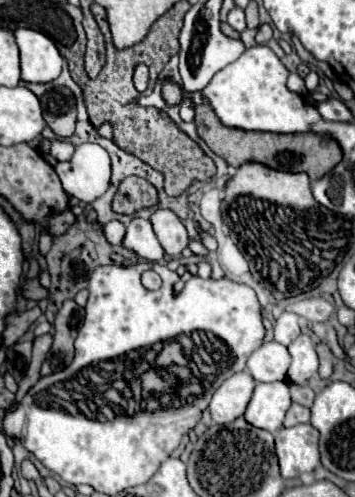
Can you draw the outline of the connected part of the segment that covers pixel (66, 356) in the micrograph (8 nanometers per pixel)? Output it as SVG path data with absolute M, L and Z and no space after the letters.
M75 300L63 302L63 306L59 308L59 312L55 314L55 320L53 320L53 346L51 346L47 360L43 362L43 368L41 368L43 376L57 372L71 364L73 340L83 322L83 316L85 316L85 310L81 306L77 306Z

